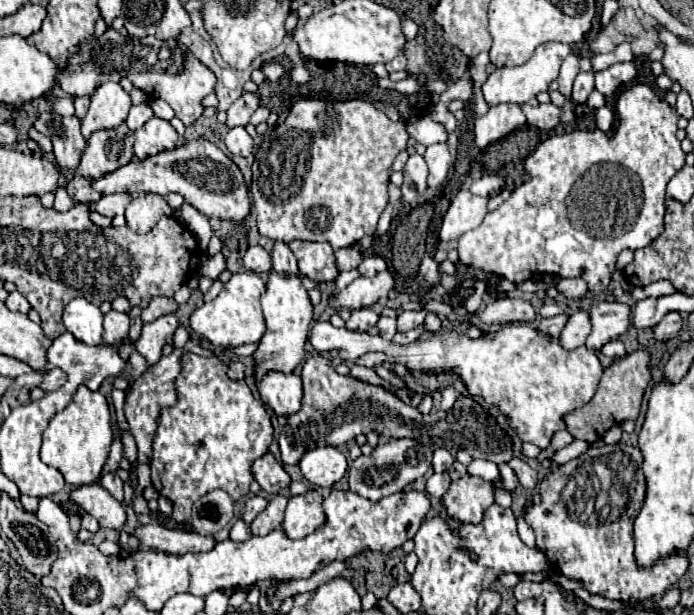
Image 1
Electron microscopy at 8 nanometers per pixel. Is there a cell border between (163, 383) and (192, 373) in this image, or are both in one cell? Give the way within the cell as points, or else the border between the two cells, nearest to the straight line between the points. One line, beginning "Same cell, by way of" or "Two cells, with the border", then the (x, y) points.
Two cells, with the border (150, 462), (160, 411), (164, 407), (174, 406), (178, 400), (175, 380), (182, 370), (180, 359), (186, 353)

